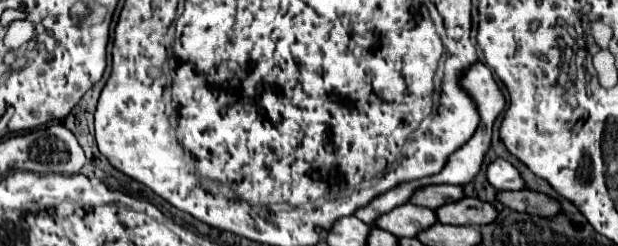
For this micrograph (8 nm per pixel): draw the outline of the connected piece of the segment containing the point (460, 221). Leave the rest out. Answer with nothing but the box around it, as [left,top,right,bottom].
[436,199,498,225]

